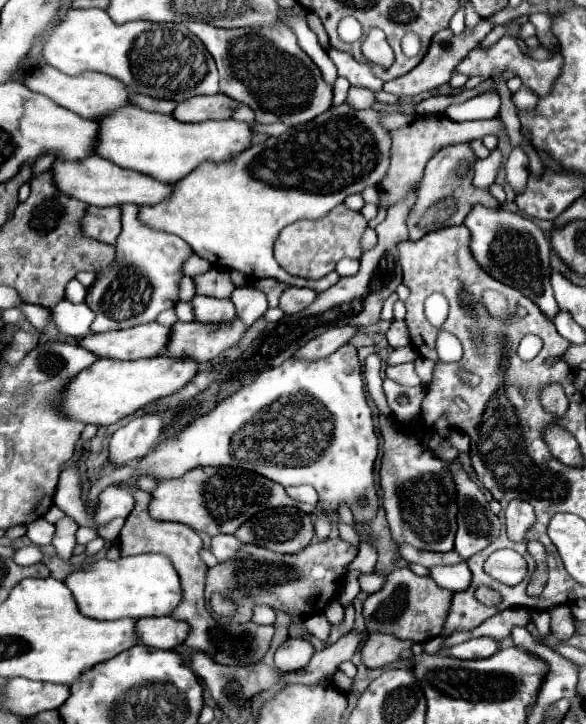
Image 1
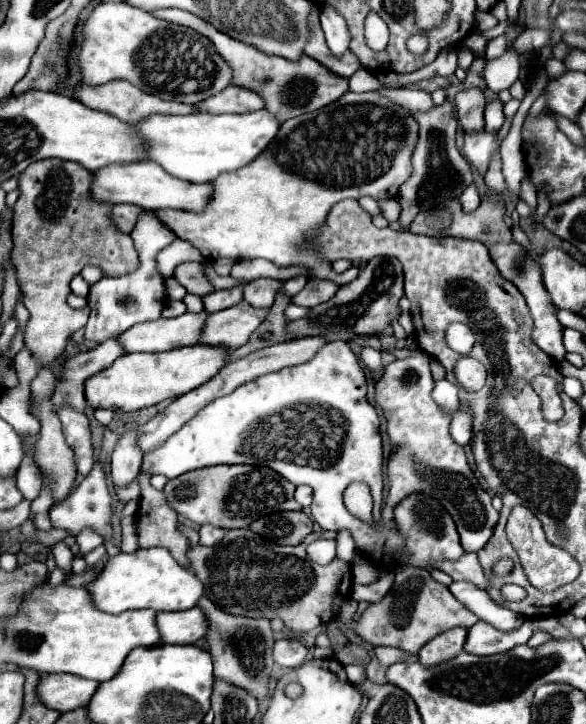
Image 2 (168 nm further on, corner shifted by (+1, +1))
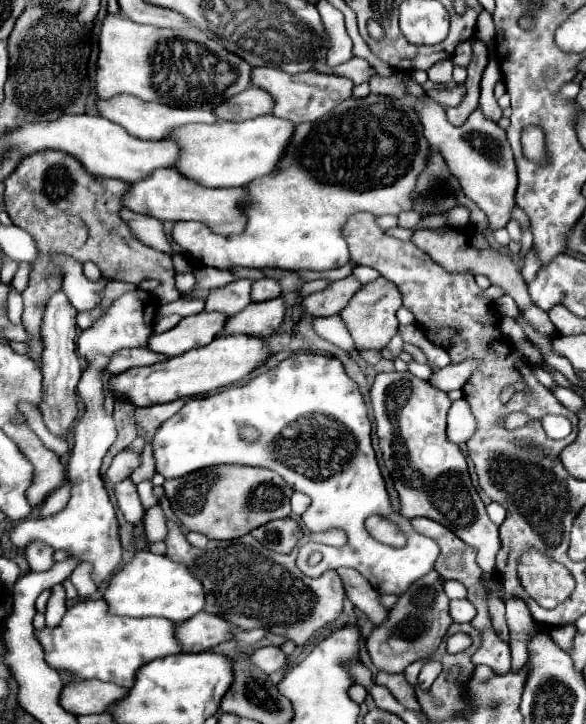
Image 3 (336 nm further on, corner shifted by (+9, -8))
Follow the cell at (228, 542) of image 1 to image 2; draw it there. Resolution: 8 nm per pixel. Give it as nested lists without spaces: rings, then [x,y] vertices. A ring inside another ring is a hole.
[[[201,525],[199,529],[199,543],[201,545],[215,545],[223,539],[225,535],[225,529],[219,529],[219,527],[211,527],[211,525]]]

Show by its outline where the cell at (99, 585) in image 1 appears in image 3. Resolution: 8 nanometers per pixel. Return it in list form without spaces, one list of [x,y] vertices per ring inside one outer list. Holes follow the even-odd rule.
[[[147,550],[137,552],[135,558],[125,564],[107,584],[103,600],[111,614],[117,616],[161,616],[171,622],[183,622],[203,610],[203,586],[197,578],[191,578],[187,566],[171,562],[167,556],[157,556]]]

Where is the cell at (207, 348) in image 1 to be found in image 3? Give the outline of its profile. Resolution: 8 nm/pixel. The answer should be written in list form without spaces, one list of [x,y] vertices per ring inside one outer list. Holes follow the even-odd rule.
[[[269,300],[269,302],[251,302],[241,310],[239,314],[233,314],[225,320],[223,330],[219,336],[235,336],[235,334],[245,334],[245,336],[255,336],[255,338],[265,338],[267,334],[275,332],[281,326],[283,320],[283,300]]]

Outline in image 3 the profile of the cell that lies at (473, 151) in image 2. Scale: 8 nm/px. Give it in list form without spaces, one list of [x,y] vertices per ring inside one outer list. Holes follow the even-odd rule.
[[[421,96],[419,100],[415,100],[413,110],[417,112],[419,122],[423,126],[423,136],[429,140],[431,146],[435,146],[443,154],[451,174],[459,178],[465,196],[471,198],[485,212],[489,228],[503,228],[511,218],[517,186],[515,160],[511,146],[505,138],[505,130],[501,130],[495,122],[483,118],[481,110],[475,110],[463,126],[453,126],[445,116],[445,108],[429,96]]]

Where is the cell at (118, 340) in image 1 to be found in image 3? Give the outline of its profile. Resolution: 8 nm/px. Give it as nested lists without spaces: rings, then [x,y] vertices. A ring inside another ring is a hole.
[[[201,312],[195,316],[181,318],[181,322],[161,334],[151,334],[147,340],[147,348],[155,354],[165,356],[179,356],[191,348],[207,346],[223,328],[223,322],[227,320],[225,314],[211,314]]]

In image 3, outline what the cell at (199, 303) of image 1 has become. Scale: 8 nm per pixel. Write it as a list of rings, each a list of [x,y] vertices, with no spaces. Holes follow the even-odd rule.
[[[239,278],[223,288],[211,290],[209,298],[205,300],[205,312],[221,312],[225,316],[237,314],[239,310],[243,310],[251,302],[251,298],[249,298],[251,282],[253,280]]]

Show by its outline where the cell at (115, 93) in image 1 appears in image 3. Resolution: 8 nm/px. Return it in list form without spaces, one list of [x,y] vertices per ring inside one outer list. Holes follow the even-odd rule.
[[[117,94],[109,100],[97,100],[95,102],[99,114],[119,126],[123,126],[129,134],[133,134],[135,138],[165,138],[169,130],[183,126],[183,124],[191,124],[191,122],[207,122],[213,124],[217,122],[213,112],[205,112],[205,110],[179,110],[179,108],[171,108],[171,106],[163,106],[157,102],[143,102],[135,96],[129,94]]]

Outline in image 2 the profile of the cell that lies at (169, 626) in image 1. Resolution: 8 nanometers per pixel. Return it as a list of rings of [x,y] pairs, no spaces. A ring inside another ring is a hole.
[[[199,607],[179,613],[159,613],[159,633],[163,643],[189,645],[207,635],[207,617]]]

